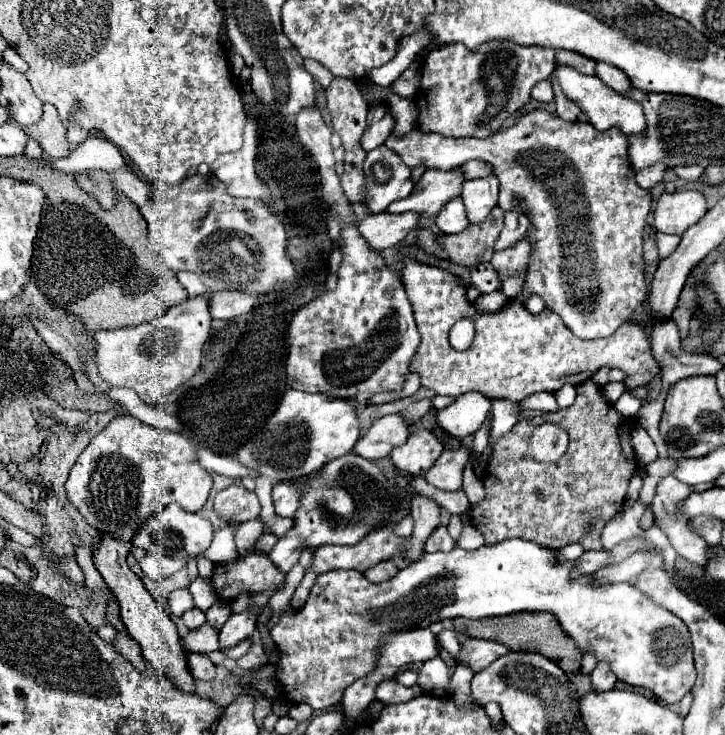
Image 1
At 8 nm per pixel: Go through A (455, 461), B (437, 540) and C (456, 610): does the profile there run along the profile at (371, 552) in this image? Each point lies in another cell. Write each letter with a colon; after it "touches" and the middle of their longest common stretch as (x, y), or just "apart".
A: apart
B: apart
C: touches (318, 575)

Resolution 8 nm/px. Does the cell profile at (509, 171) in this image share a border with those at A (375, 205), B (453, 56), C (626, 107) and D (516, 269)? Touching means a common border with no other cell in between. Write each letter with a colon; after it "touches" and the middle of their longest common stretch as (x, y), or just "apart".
A: touches (397, 155)
B: touches (460, 137)
C: touches (607, 129)
D: touches (529, 254)

